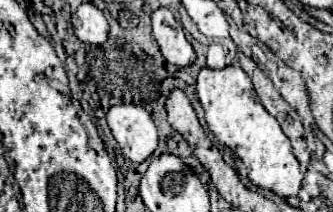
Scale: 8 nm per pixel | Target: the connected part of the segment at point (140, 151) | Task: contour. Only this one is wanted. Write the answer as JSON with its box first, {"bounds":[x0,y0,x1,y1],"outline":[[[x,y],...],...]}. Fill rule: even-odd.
{"bounds":[106,105,158,163],"outline":[[[114,105],[106,113],[106,121],[126,159],[132,163],[142,163],[154,153],[158,133],[150,113],[144,107]]]}

